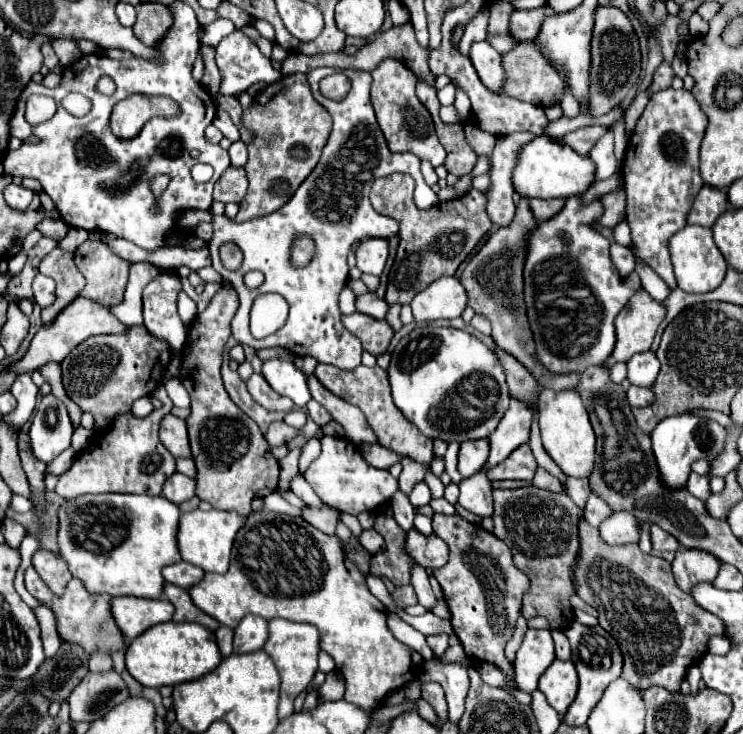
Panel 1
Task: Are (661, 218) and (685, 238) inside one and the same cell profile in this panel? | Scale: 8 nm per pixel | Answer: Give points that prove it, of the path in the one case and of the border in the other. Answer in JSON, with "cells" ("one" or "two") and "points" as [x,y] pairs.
{"cells":"two","points":[[678,287],[670,259],[668,243],[673,234],[679,232],[686,225]]}

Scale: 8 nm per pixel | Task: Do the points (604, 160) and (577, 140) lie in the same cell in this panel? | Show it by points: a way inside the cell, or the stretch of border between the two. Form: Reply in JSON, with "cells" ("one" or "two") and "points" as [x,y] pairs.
{"cells":"two","points":[[588,156],[597,140],[606,132],[606,127]]}

